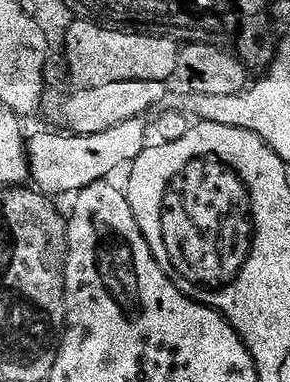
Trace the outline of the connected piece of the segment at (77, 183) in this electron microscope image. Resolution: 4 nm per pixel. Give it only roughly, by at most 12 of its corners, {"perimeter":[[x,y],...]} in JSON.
{"perimeter":[[135,117],[85,137],[38,134],[31,184],[56,198],[105,180],[142,152]]}

